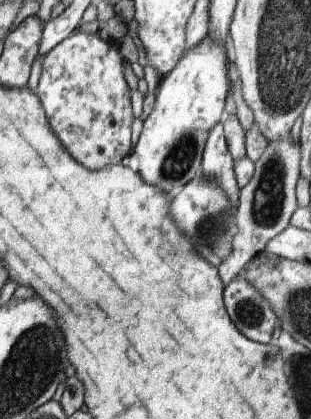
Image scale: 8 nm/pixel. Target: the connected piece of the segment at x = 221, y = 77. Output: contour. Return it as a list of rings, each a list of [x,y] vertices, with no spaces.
[[[206,35],[196,47],[186,50],[176,67],[160,79],[152,113],[143,121],[131,159],[139,161],[136,169],[142,181],[162,189],[168,199],[173,200],[201,172],[208,135],[225,116],[226,97],[230,91],[230,58],[226,44]]]

